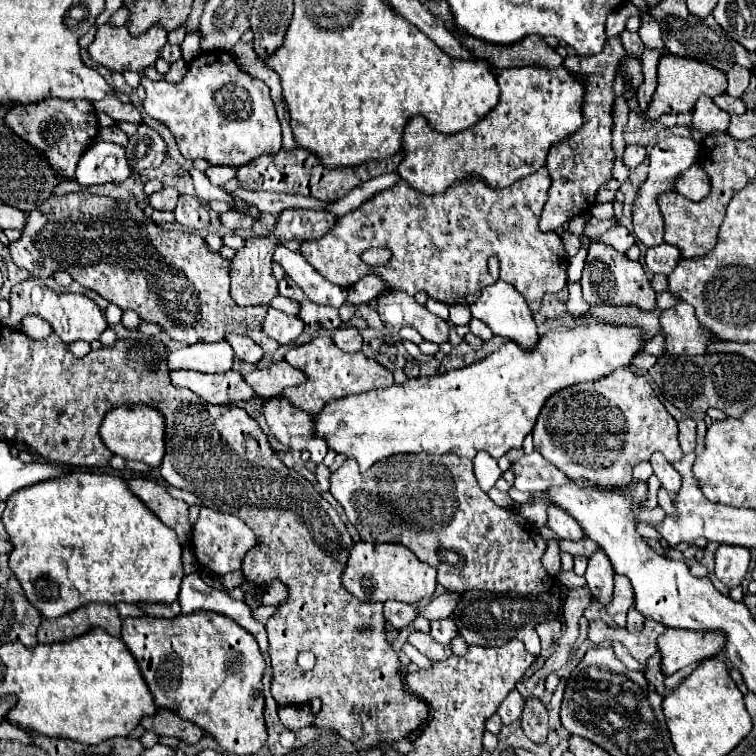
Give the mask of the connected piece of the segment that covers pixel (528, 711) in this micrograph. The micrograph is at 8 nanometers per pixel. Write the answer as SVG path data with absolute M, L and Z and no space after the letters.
M528 698L528 700L524 702L520 722L522 722L524 734L526 734L532 742L536 742L536 744L546 742L548 712L546 712L546 706L542 704L540 698Z

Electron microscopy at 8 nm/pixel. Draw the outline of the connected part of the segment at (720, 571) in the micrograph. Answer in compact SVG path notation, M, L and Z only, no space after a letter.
M720 546L716 550L716 568L714 576L728 588L738 586L750 566L750 550L742 546Z

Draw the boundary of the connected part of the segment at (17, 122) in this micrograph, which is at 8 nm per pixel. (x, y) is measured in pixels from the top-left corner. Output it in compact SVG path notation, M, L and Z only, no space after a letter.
M42 100L40 104L20 104L4 116L4 122L20 138L38 148L52 168L66 178L74 178L80 156L98 132L98 118L90 100Z

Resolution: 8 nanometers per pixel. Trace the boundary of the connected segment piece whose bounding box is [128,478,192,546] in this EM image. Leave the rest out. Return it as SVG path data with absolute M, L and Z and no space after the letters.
M132 478L128 480L130 490L176 534L182 546L190 540L190 520L188 520L188 504L182 500L174 500L164 486L148 480L148 478Z

